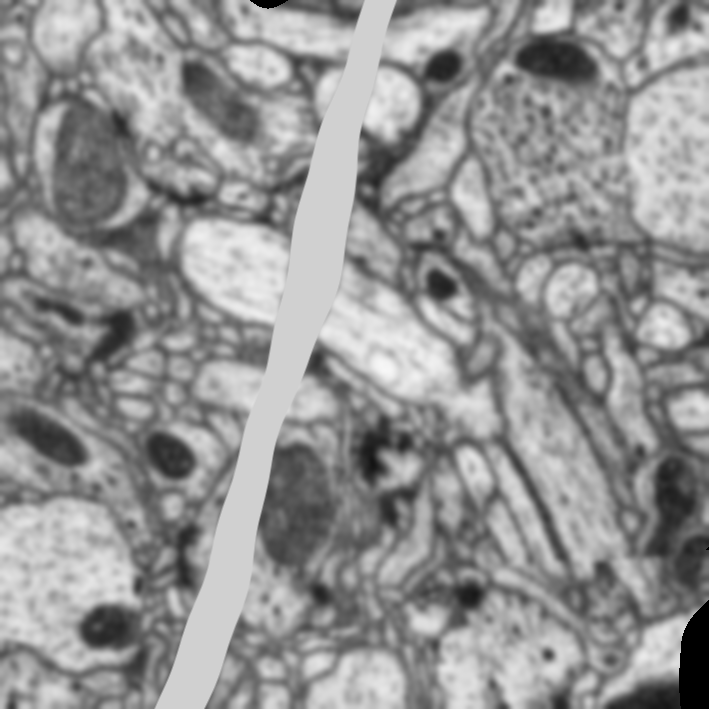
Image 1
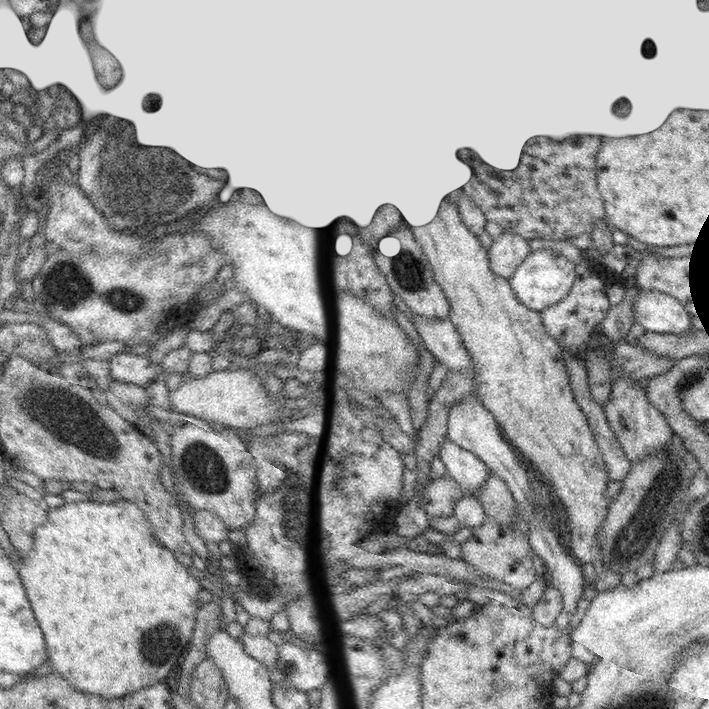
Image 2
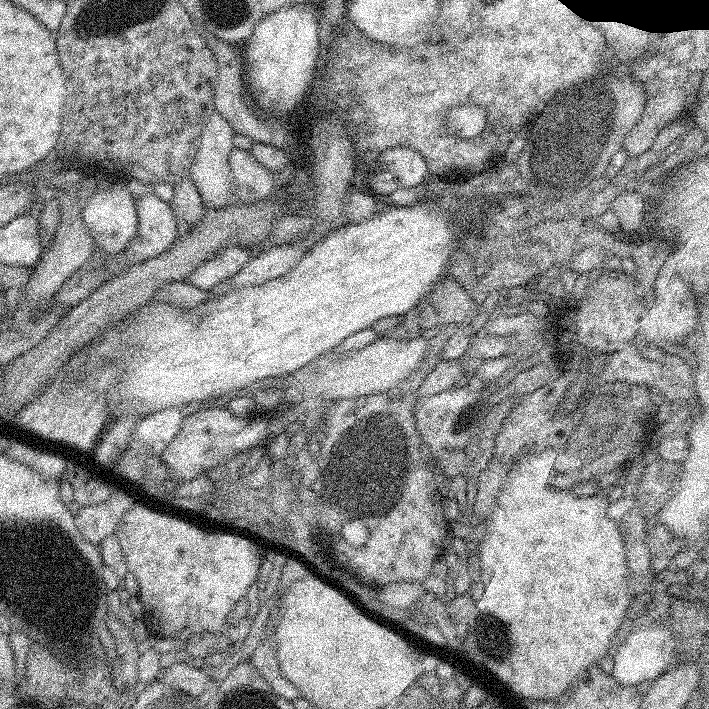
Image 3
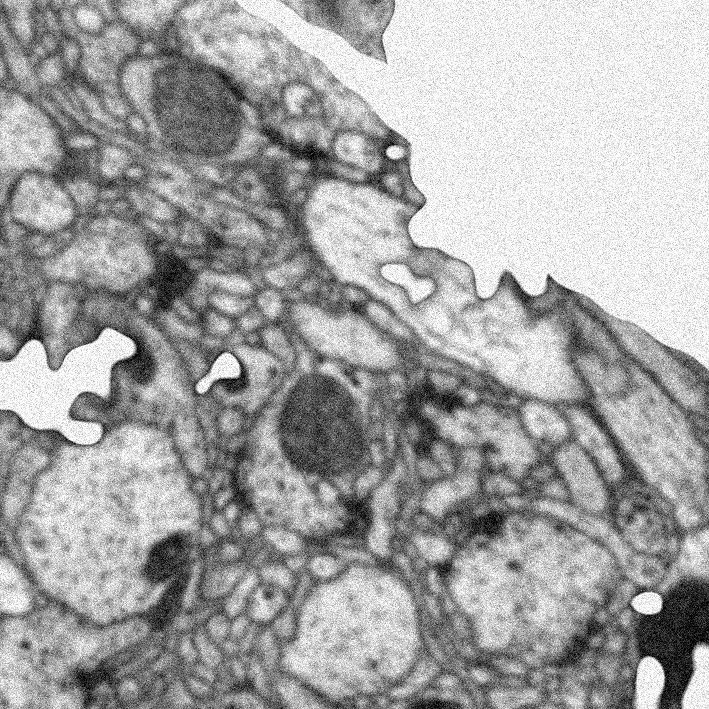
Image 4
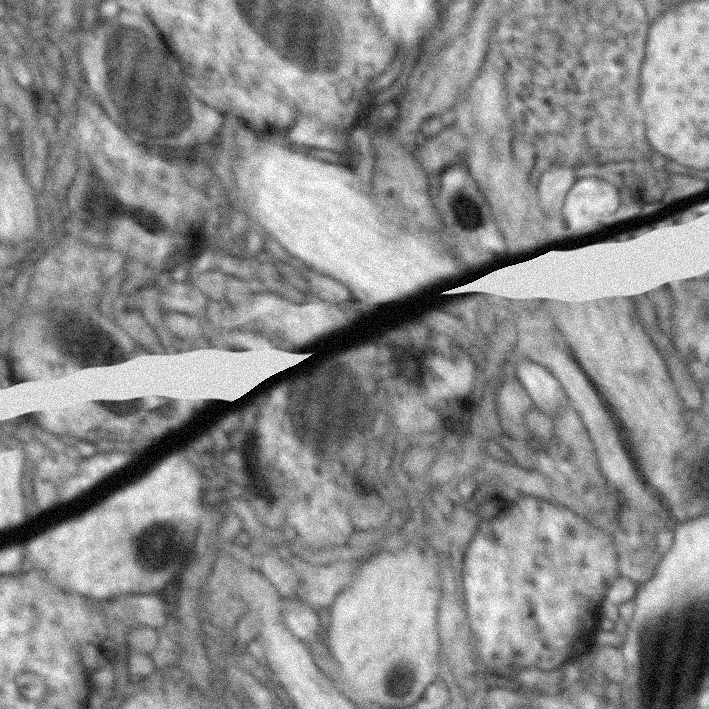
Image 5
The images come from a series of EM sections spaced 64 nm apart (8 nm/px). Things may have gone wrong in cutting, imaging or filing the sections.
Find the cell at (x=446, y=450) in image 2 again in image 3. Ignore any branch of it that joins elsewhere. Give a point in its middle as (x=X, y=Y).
(x=155, y=430)

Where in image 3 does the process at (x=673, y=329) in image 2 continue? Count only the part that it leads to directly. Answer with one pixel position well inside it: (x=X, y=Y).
(x=16, y=242)

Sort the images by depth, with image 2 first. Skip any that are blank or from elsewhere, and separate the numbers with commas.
2, 5, 1, 4, 3

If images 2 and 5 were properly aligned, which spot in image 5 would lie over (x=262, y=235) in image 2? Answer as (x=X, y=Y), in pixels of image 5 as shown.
(x=253, y=169)

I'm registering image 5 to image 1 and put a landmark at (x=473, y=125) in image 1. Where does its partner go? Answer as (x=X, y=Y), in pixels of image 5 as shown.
(x=489, y=47)

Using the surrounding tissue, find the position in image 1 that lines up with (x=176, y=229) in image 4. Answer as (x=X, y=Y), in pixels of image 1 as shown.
(x=69, y=325)

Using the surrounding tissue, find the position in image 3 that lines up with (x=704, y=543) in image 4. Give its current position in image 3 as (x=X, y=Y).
(x=36, y=487)

